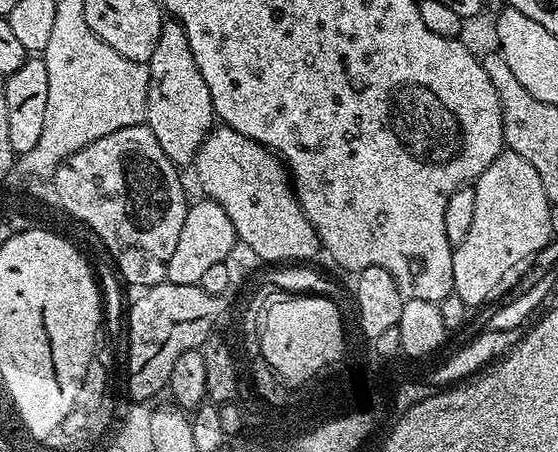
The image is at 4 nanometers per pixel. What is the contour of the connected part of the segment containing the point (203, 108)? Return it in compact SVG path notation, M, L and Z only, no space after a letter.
M169 17L161 24L159 41L151 53L148 64L149 84L147 85L147 109L145 123L155 133L155 141L163 148L163 153L178 168L185 169L197 158L197 151L204 145L205 138L215 126L215 116L211 105L211 89L195 65L191 45L183 25Z

